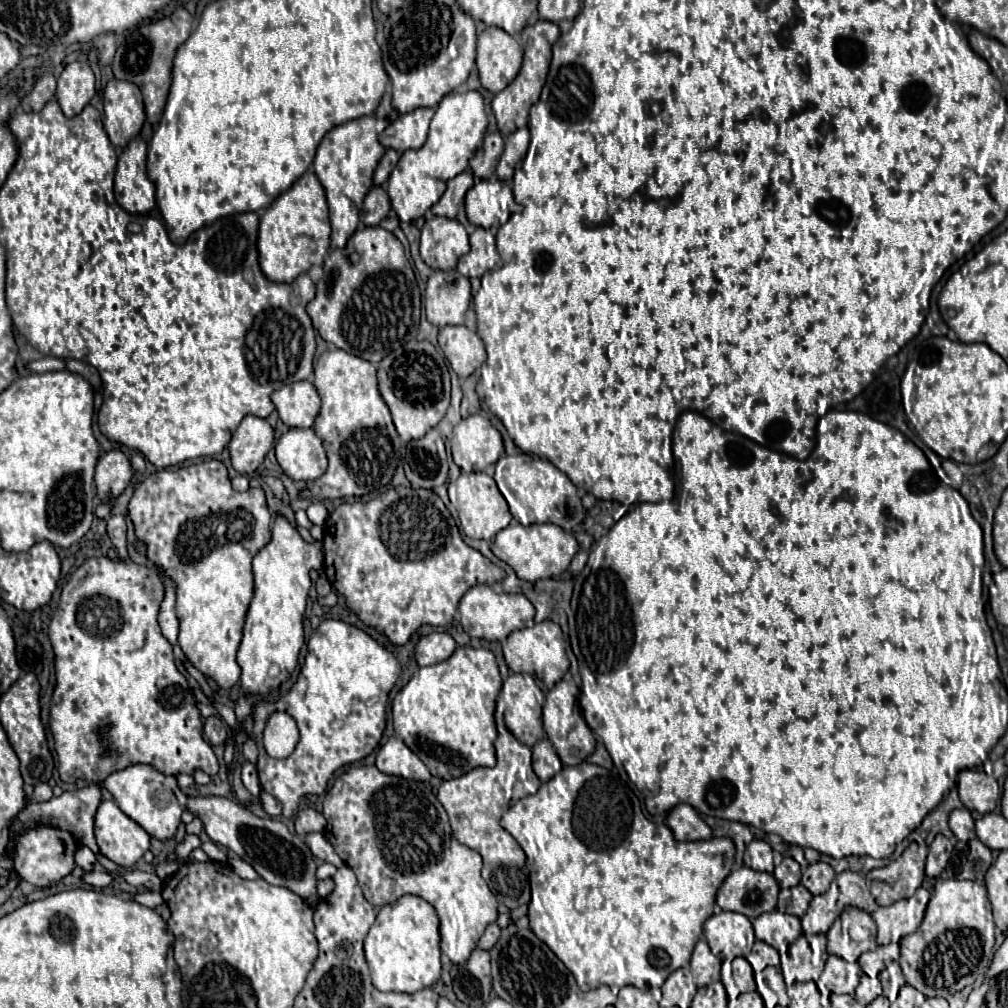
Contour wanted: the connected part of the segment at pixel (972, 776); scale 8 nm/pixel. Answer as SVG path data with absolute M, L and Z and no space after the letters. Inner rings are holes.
M963 770L959 774L957 786L963 806L981 814L993 812L1001 798L1001 788L997 780L985 772Z

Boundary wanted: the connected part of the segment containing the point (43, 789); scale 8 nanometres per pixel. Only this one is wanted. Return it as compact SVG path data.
M41 782L36 788L36 793L31 795L31 803L41 803L50 800L53 796L52 788L46 782Z

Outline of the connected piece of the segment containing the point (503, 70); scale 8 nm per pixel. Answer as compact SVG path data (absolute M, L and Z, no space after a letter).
M485 28L477 38L477 70L481 86L489 92L501 92L521 68L519 42L501 28Z

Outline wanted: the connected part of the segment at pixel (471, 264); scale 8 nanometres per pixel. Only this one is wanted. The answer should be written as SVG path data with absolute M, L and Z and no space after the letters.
M477 227L471 234L471 252L459 259L457 271L467 278L482 277L487 270L499 265L495 236L489 230Z

